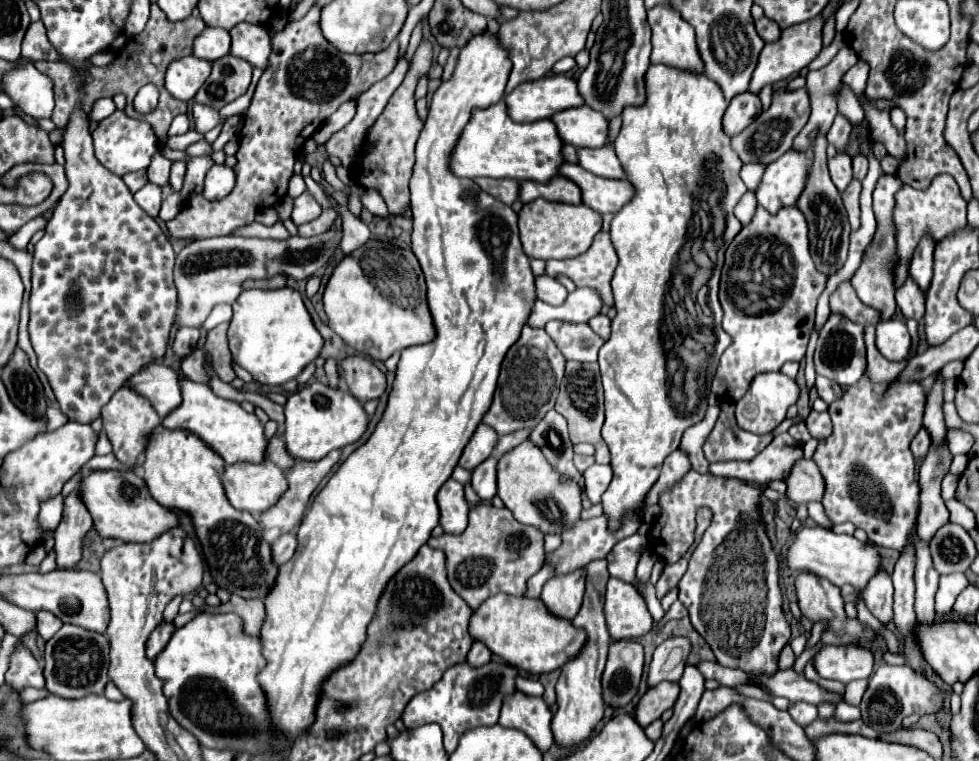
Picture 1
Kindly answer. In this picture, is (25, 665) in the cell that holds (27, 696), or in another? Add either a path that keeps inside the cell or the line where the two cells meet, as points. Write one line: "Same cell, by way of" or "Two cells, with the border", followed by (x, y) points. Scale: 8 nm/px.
Two cells, with the border (20, 693), (24, 691), (24, 689), (26, 688), (44, 689), (45, 687)

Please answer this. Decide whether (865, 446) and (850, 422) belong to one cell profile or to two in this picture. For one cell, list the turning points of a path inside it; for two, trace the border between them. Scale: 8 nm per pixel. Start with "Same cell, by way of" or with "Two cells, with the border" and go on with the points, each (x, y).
Same cell, by way of (862, 437)

